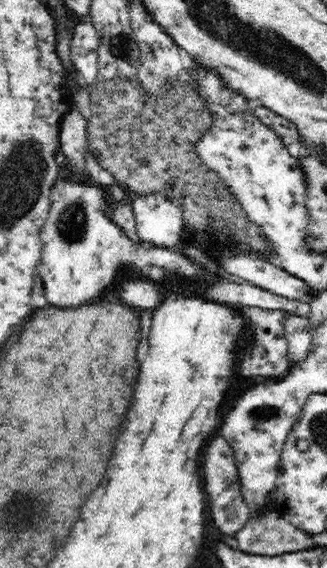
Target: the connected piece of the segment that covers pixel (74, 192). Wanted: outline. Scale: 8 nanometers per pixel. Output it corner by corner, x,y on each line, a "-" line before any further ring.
66,179
56,181
56,187
58,187
62,199
58,203
54,202
51,205
47,220
42,226
43,255
37,273
45,287
44,299
48,301
48,305
54,305
54,307
78,307
78,305
84,305
90,299
94,299
104,287
108,287
112,281
117,280
121,267
132,265
142,269
143,273
148,275
154,282
164,281
164,277
168,277
168,273
182,273
186,274
188,278
202,278
208,296
216,302
226,302
226,304
231,304
232,306
250,306
265,310
285,310
292,314
309,317
311,308
309,302
286,299
267,289
258,289
258,286
252,285
249,282
210,273
209,270
178,252
164,247
148,247
148,243
142,243
138,239
132,241
128,237
124,237
120,231
128,232
132,236
137,235
133,209
130,205
122,205
122,207
117,205
116,209
112,211
112,217
108,219
106,211
110,209
110,205
106,201
106,191
104,189
94,187
94,185
86,185
86,183
66,181

